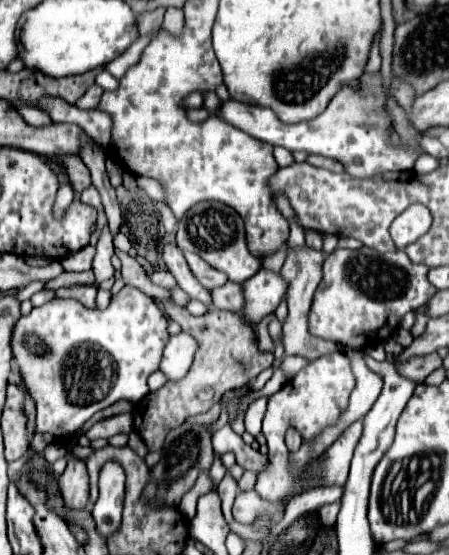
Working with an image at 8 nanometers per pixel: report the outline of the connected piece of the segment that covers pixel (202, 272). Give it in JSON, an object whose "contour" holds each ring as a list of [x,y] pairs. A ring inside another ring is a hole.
{"contour":[[[184,252],[184,256],[186,256],[186,260],[188,260],[188,266],[190,266],[192,274],[198,278],[198,282],[200,282],[206,290],[214,290],[214,288],[226,284],[226,280],[228,280],[226,274],[220,272],[220,270],[216,270],[216,268],[212,268],[210,264],[206,264],[198,254],[194,254],[194,252]]]}

